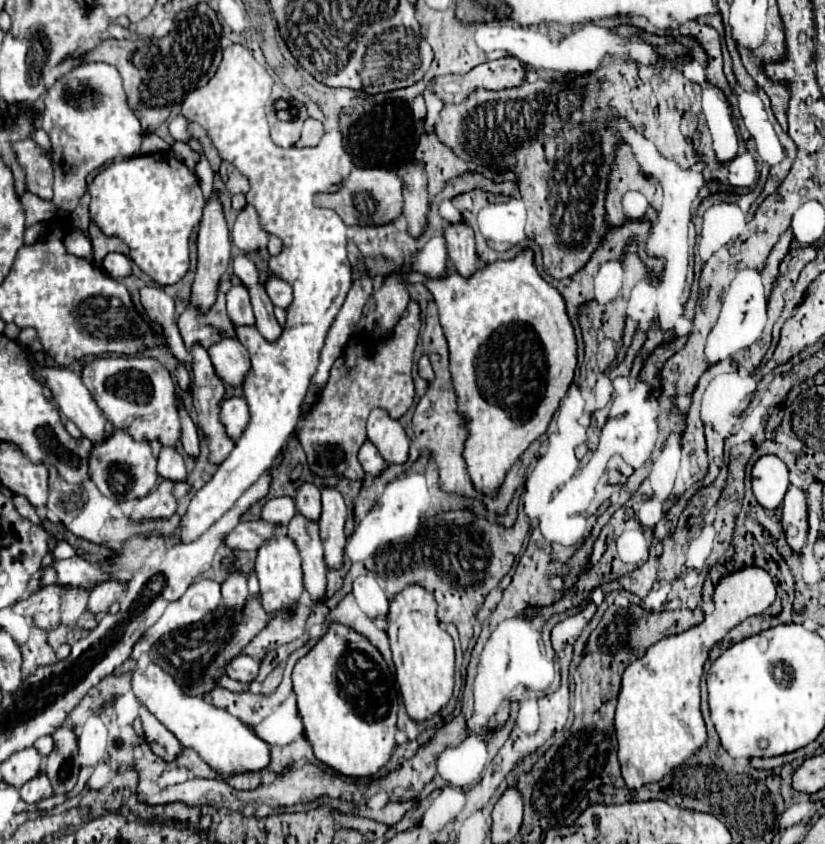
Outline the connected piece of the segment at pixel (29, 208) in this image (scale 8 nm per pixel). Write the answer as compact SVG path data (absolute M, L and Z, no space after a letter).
M26 191L22 195L22 205L24 205L24 211L26 211L26 225L32 225L36 221L44 223L44 221L52 219L54 213L56 213L56 205L52 201L44 201L30 191Z

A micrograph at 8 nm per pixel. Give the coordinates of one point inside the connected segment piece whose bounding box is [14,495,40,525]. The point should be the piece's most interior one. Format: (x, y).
(22, 505)

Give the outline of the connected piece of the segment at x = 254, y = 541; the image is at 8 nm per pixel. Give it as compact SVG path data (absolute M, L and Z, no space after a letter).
M242 521L238 523L226 537L224 543L230 549L240 549L240 551L256 551L264 539L268 539L274 531L272 523L266 521Z

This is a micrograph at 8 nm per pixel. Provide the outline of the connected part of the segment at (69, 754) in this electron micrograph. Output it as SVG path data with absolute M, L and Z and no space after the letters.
M62 725L52 733L54 749L46 757L46 775L54 787L54 793L70 793L78 781L80 765L76 763L78 739L72 727Z

